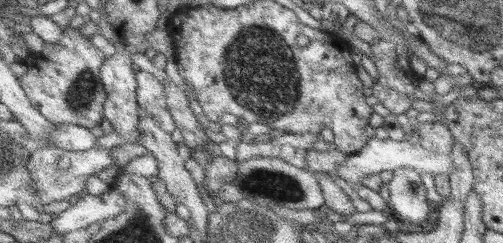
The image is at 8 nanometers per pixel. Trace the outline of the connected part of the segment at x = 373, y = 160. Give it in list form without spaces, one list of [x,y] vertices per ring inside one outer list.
[[[376,137],[368,138],[363,148],[355,153],[349,154],[348,157],[336,166],[334,170],[338,179],[344,179],[352,188],[361,185],[361,179],[365,179],[368,175],[380,174],[383,171],[395,172],[399,168],[413,169],[417,174],[427,173],[433,177],[439,175],[450,175],[452,173],[452,160],[449,156],[438,155],[431,151],[426,151],[418,143],[412,143],[409,139],[381,140]]]

